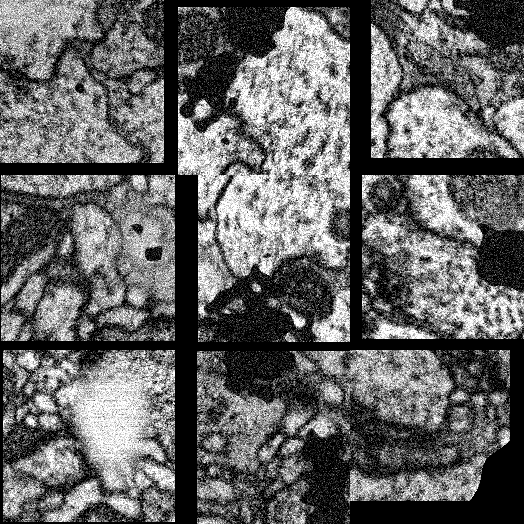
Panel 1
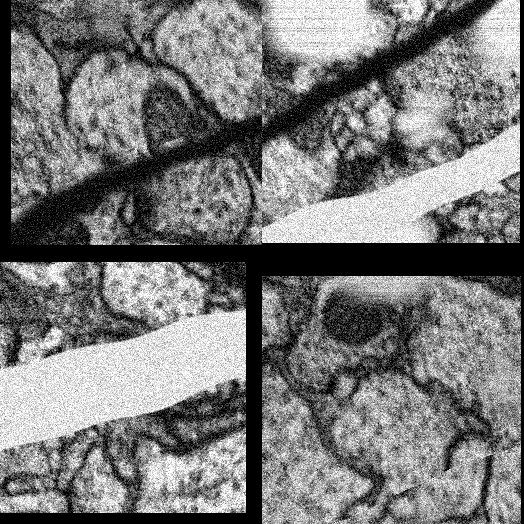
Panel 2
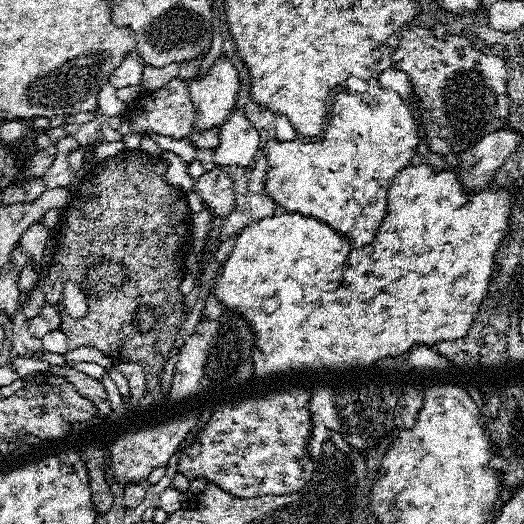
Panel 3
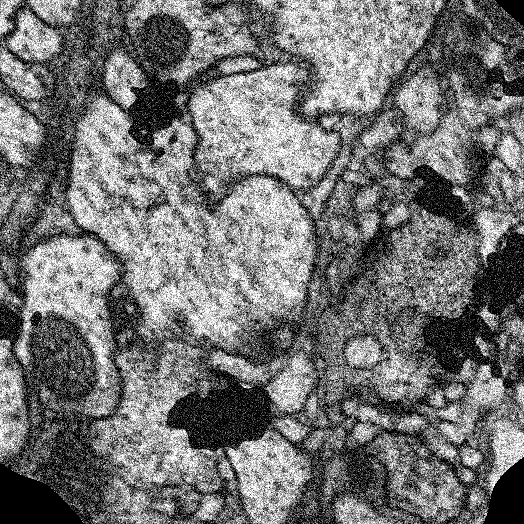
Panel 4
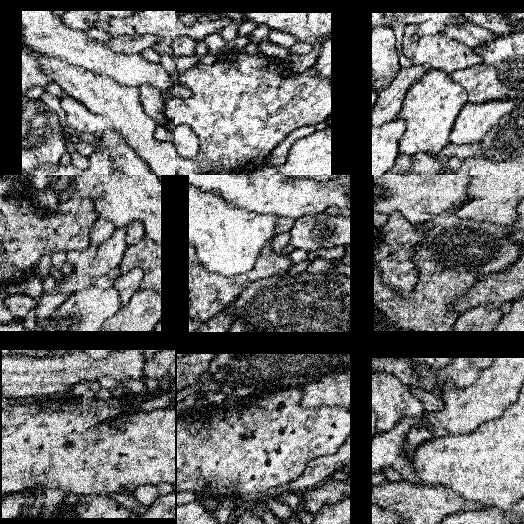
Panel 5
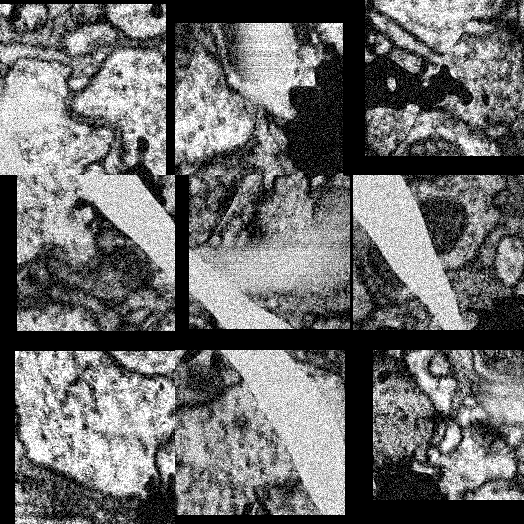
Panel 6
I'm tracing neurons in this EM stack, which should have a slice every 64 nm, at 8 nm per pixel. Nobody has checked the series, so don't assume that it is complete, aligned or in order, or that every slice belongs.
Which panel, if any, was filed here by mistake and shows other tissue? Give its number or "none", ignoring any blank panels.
5

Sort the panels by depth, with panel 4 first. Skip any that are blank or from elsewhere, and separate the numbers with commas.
4, 6, 3, 1, 2

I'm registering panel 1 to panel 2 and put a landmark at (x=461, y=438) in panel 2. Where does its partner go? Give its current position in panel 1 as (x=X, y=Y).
(x=236, y=160)

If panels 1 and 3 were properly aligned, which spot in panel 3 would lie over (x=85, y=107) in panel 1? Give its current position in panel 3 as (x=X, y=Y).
(x=346, y=57)

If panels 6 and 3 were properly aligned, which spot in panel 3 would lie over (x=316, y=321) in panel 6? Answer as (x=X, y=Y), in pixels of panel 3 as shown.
(x=189, y=278)

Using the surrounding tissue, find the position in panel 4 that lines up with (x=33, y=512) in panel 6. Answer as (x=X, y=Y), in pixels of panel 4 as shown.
(x=20, y=177)

